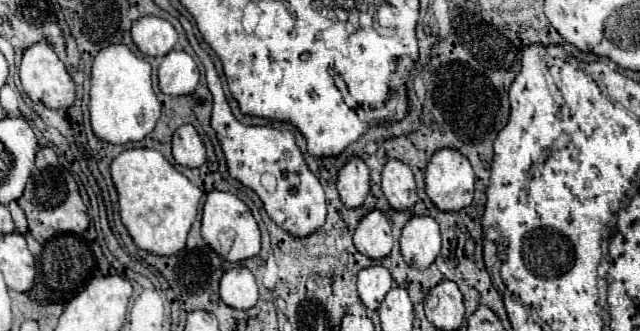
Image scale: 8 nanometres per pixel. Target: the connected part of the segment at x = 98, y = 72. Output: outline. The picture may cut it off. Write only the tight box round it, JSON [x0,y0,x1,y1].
[90,44,162,144]

